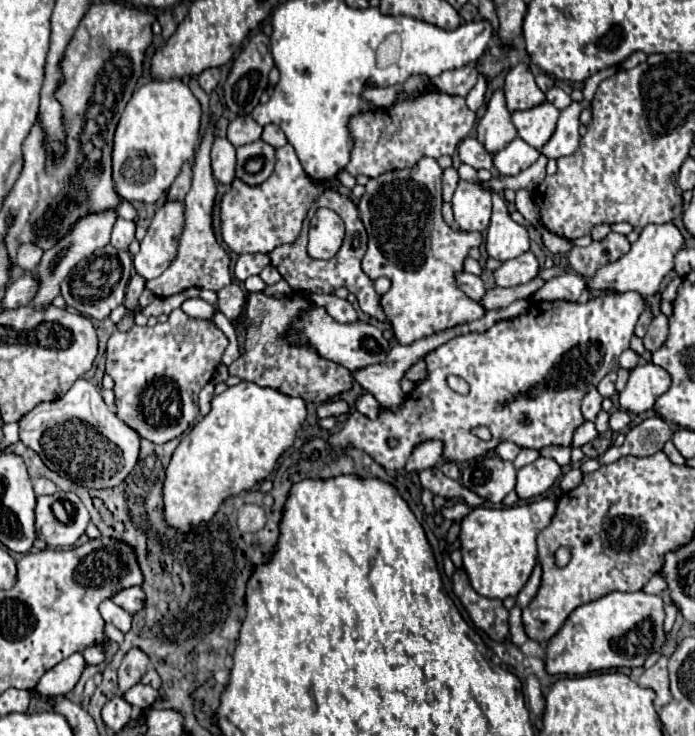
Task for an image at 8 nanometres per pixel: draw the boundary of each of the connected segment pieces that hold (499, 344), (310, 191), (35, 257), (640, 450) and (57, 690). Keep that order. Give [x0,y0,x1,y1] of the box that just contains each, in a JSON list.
[[326,292,644,470],[220,144,328,254],[16,244,42,272],[600,416,672,464],[34,654,84,698]]

